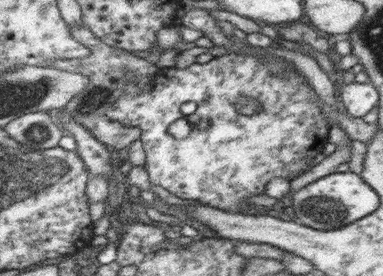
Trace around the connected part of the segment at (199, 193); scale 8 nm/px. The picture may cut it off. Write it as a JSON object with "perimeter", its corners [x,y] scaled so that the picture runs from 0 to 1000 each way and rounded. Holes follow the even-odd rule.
{"perimeter":[[[598,188],[533,232],[507,225],[480,250],[415,246],[386,308],[345,293],[321,351],[272,377],[269,402],[292,431],[292,449],[366,464],[363,500],[381,554],[379,605],[397,670],[420,670],[473,721],[614,768],[648,750],[645,714],[689,703],[692,670],[715,641],[768,652],[838,572],[864,446],[843,417],[828,351],[817,312],[773,250],[726,275],[705,261],[687,210]],[[488,370],[512,373],[520,391],[491,424],[507,460],[493,496],[457,504],[436,471],[452,438],[478,424],[470,388]],[[525,431],[548,446],[530,475],[517,460]]]}

